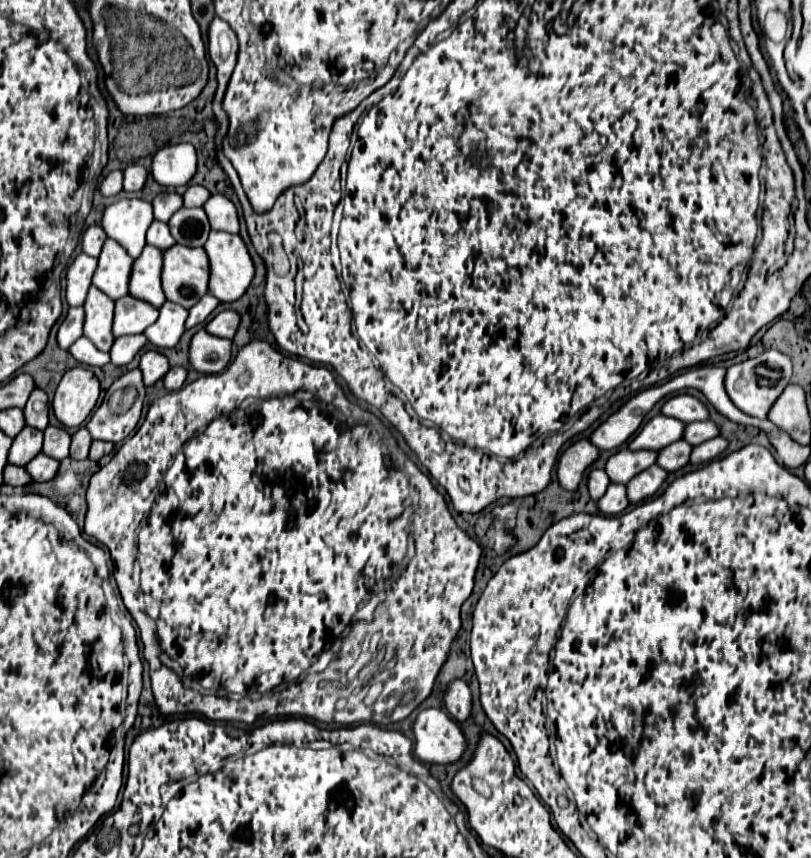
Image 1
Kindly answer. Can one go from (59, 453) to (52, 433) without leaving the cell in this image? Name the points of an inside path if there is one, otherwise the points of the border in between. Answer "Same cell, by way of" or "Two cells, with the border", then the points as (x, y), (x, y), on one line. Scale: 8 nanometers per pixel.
Same cell, by way of (63, 439)

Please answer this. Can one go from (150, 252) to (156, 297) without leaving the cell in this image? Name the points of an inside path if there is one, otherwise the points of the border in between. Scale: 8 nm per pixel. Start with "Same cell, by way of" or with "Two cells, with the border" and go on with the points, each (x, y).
Same cell, by way of (152, 274)

